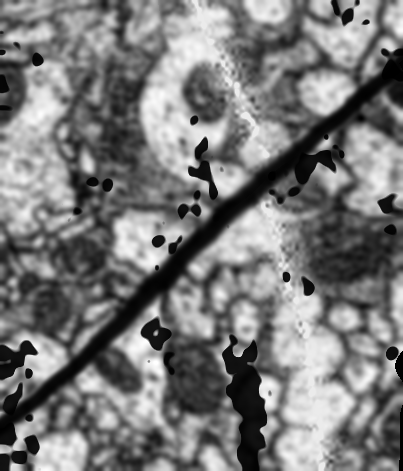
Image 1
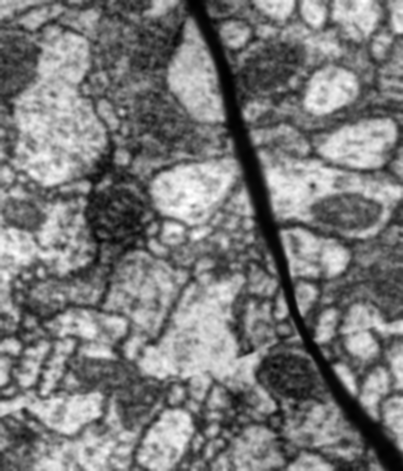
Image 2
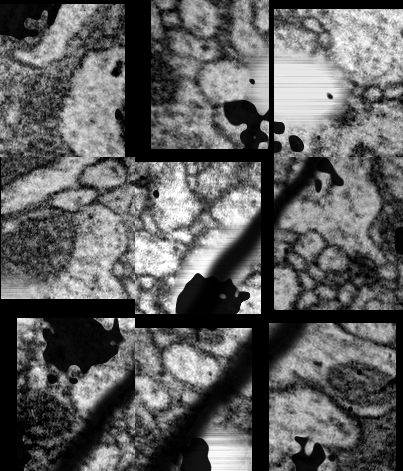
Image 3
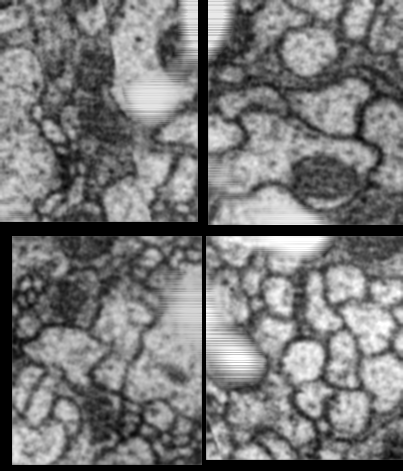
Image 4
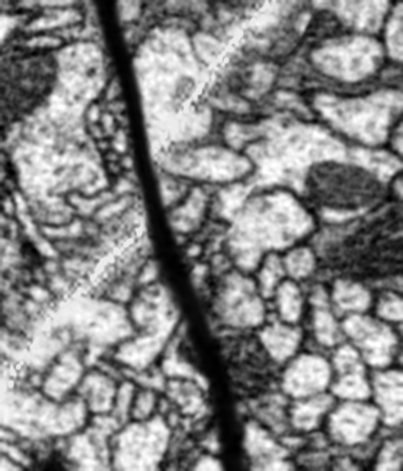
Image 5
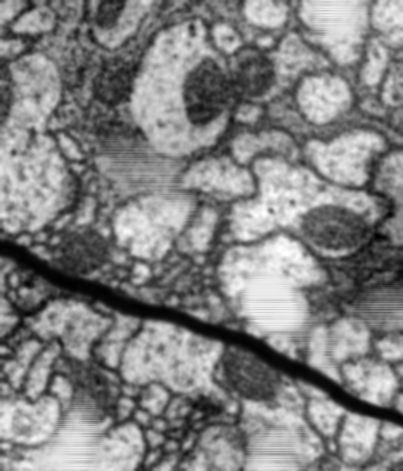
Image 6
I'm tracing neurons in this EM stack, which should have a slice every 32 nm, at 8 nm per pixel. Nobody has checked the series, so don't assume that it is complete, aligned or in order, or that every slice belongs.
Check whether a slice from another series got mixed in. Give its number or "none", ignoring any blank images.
none

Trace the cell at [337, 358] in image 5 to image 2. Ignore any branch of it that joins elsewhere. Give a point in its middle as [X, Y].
[375, 385]

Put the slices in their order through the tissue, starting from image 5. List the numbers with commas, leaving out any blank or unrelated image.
5, 1, 4, 6, 3, 2

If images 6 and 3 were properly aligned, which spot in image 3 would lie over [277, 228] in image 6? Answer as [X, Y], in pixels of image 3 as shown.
[294, 376]

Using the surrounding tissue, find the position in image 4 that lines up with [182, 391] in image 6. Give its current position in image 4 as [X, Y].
[187, 409]

